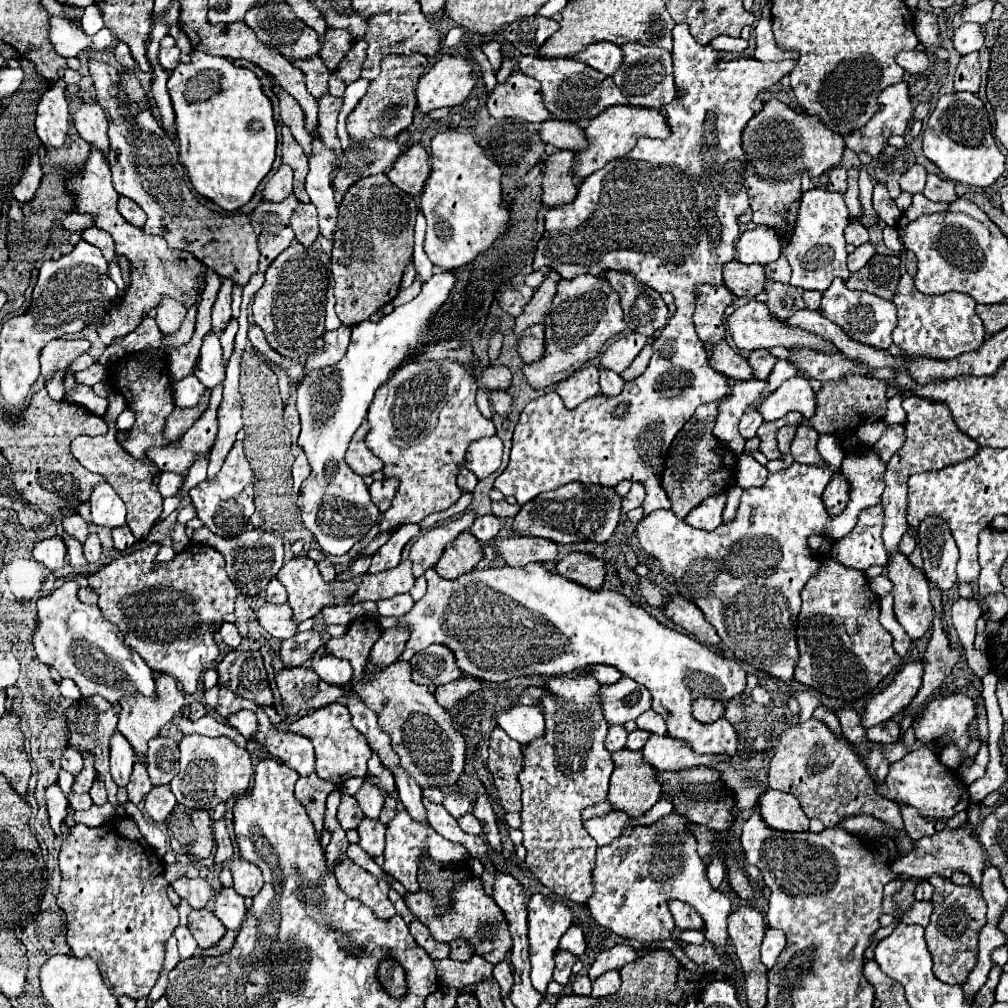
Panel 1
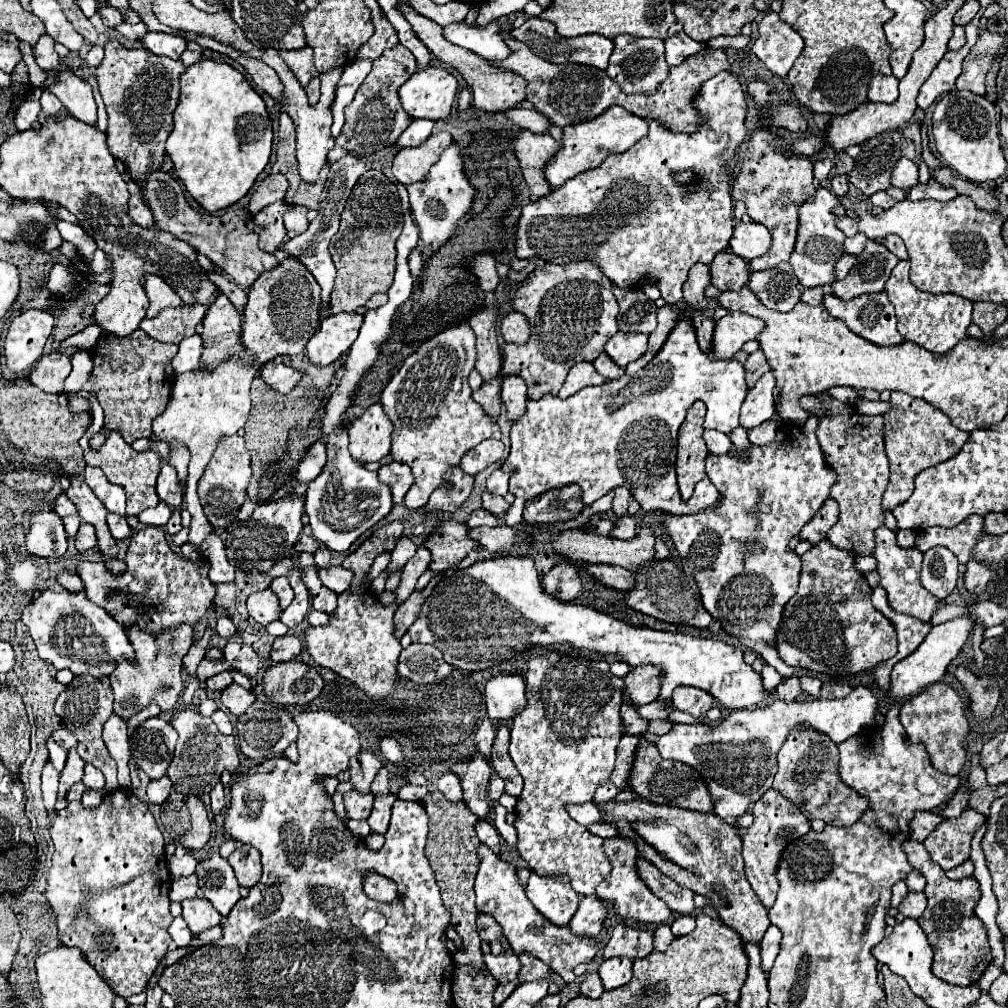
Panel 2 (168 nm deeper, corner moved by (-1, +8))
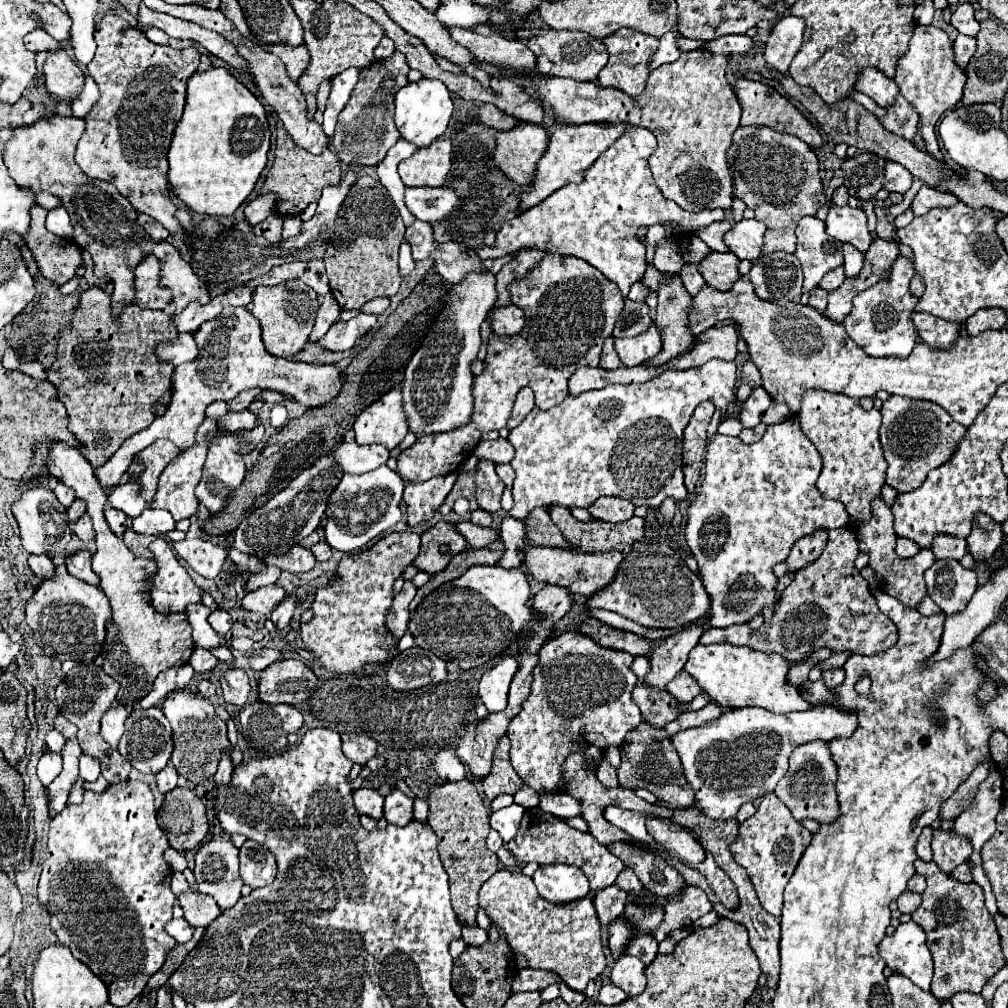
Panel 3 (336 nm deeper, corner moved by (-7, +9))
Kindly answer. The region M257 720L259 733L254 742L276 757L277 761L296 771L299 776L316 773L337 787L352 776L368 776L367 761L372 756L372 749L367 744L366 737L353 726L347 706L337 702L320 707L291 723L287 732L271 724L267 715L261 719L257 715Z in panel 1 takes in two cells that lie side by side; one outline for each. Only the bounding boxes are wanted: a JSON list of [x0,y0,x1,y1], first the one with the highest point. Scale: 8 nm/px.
[[289,702,372,786],[254,715,315,776]]

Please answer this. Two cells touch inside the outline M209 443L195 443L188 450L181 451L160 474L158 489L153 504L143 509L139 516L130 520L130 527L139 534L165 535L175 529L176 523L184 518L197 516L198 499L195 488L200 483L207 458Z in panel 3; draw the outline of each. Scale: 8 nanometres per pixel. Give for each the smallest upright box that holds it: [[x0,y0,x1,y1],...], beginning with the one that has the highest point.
[[150,443,209,522],[130,506,176,535]]

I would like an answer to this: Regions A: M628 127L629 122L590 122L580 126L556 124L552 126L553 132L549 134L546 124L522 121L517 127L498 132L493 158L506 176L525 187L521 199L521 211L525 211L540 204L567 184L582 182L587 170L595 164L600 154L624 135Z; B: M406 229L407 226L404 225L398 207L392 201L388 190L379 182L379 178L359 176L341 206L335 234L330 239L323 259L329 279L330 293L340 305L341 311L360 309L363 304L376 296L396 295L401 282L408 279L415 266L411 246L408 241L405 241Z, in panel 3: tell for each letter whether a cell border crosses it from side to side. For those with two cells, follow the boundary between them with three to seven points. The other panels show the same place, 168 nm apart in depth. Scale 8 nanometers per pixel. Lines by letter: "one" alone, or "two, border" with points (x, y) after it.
A: two, border (550, 134), (548, 136), (547, 148), (537, 161), (533, 183), (525, 189)
B: two, border (404, 241), (400, 243), (398, 248), (398, 273), (403, 279)

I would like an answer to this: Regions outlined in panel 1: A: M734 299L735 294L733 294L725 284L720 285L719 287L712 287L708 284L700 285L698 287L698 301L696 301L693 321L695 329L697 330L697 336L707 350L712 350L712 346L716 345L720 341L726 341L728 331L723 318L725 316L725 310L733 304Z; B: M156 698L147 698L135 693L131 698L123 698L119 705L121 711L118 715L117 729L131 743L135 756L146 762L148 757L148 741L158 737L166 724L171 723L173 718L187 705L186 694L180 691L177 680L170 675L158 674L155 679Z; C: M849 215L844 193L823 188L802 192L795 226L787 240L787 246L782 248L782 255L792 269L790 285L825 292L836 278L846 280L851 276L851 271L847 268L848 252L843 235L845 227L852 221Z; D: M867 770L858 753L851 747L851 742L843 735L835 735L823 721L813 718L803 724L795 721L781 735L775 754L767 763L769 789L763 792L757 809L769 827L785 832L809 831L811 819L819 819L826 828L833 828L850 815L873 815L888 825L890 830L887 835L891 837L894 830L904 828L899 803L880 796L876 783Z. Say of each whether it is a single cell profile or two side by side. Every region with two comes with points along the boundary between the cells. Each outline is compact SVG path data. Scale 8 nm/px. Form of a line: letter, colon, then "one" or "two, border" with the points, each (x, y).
A: one
B: one
C: one
D: two, border (769, 789), (790, 792), (800, 804), (804, 814), (810, 819)

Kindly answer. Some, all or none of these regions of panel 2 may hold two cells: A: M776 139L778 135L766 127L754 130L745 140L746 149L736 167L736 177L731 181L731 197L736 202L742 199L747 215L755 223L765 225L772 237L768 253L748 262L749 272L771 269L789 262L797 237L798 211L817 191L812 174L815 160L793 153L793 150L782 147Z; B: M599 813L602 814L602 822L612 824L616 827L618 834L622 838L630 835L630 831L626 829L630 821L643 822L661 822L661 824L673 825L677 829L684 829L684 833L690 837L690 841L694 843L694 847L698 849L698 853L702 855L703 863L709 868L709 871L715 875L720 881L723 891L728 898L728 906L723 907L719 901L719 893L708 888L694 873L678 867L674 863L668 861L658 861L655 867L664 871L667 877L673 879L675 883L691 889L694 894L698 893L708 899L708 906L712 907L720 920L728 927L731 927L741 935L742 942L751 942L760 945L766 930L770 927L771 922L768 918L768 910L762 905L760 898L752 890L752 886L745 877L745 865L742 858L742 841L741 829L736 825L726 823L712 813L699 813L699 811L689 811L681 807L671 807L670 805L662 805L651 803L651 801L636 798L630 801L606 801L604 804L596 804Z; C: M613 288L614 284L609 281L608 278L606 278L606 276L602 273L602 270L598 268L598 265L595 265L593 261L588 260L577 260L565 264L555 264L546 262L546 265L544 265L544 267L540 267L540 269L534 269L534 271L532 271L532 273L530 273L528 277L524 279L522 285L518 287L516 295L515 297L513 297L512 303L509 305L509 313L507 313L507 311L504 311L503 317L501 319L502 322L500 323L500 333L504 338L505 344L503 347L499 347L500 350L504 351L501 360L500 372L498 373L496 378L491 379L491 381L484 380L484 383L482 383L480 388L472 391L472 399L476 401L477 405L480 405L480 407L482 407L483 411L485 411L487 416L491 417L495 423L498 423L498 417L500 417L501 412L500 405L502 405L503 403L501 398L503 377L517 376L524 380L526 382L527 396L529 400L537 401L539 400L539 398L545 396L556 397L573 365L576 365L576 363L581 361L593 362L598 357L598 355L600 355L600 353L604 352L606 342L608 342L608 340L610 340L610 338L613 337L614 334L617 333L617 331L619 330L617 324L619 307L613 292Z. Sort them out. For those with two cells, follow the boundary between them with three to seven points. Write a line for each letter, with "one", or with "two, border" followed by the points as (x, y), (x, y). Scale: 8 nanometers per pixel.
A: one
B: one
C: two, border (510, 309), (518, 311), (527, 321), (529, 337), (521, 344), (505, 343)

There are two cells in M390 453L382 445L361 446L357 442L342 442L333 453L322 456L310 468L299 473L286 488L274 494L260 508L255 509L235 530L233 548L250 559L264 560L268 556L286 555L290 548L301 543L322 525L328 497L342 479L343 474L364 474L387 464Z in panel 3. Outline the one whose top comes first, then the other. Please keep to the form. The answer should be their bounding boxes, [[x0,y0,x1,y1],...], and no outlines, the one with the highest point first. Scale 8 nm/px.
[[331,442,390,474],[233,453,342,561]]

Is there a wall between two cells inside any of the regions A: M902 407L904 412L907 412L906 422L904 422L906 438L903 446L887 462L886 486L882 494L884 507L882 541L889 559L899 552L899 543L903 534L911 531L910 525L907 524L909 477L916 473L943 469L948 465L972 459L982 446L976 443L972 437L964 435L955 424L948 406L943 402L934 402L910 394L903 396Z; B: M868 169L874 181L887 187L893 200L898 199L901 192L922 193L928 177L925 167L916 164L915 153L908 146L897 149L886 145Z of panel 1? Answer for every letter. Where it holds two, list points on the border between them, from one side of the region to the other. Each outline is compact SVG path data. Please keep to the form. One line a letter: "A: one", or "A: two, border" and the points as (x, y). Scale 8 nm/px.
A: one
B: two, border (916, 164), (913, 164), (899, 178), (898, 185), (902, 191)

